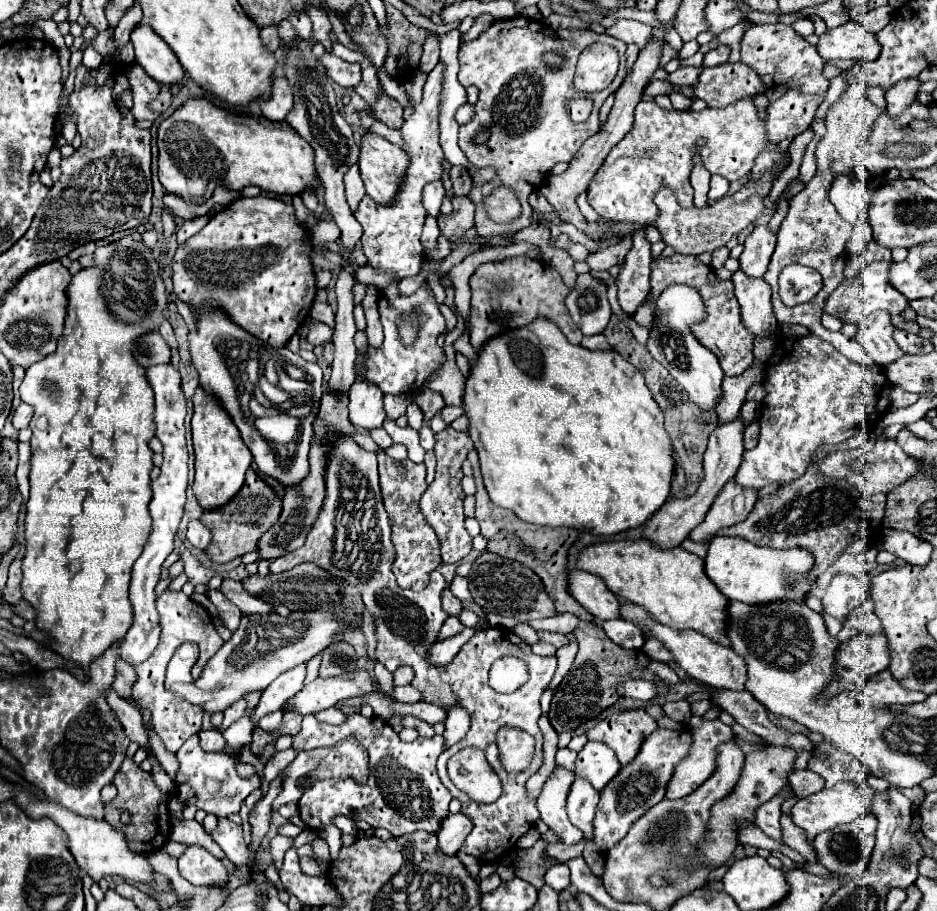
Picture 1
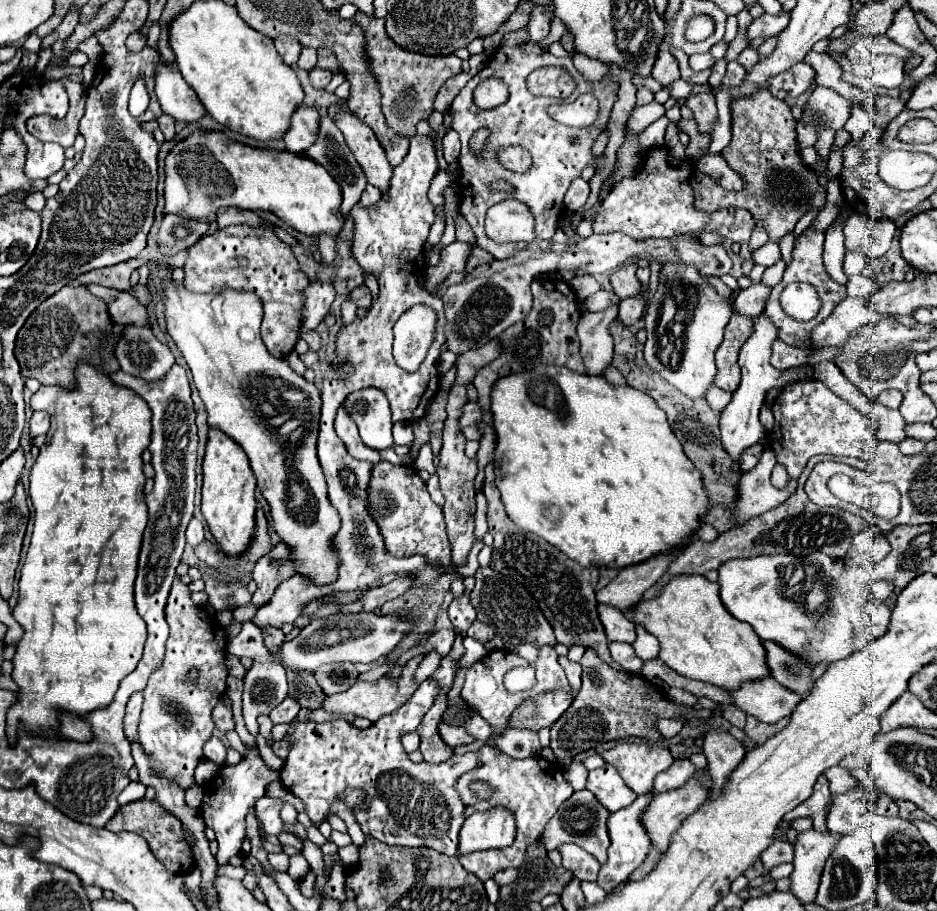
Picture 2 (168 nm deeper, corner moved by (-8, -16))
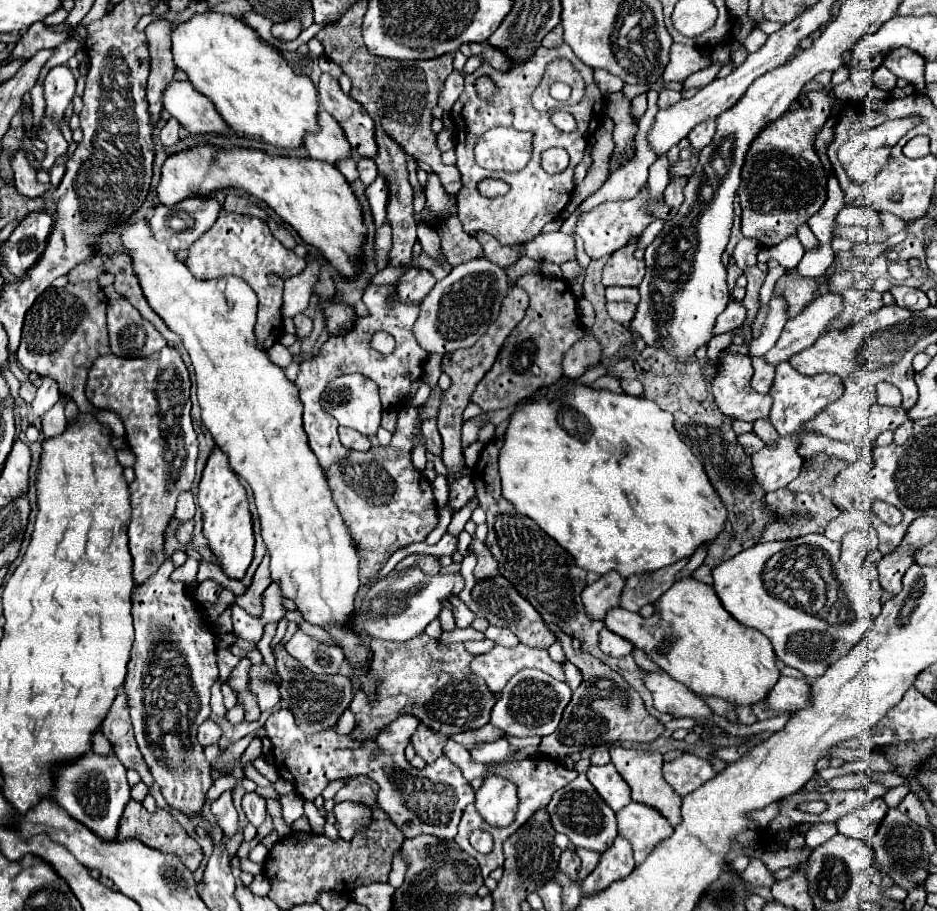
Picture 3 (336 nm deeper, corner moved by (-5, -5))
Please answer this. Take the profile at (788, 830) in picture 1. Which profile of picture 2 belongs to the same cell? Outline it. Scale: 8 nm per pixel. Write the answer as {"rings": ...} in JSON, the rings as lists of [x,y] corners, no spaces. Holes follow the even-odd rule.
{"rings":[[[776,840],[768,850],[762,852],[762,862],[766,868],[772,868],[772,866],[778,866],[782,862],[792,862],[794,860],[794,846],[790,842],[782,842],[782,840]]]}

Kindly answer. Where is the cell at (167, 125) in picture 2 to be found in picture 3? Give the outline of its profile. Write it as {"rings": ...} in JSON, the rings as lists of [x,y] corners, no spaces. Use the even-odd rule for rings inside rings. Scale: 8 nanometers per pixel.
{"rings":[[[171,117],[171,119],[167,121],[167,125],[161,129],[159,141],[161,141],[165,147],[177,145],[177,143],[179,143],[179,127],[181,127],[181,125]]]}

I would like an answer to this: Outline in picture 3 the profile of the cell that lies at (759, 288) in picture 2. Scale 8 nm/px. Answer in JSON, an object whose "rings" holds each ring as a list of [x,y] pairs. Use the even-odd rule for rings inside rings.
{"rings":[[[731,301],[727,309],[717,317],[717,323],[713,327],[713,335],[721,335],[727,331],[733,331],[735,327],[741,327],[741,321],[745,319],[745,307],[741,301]]]}

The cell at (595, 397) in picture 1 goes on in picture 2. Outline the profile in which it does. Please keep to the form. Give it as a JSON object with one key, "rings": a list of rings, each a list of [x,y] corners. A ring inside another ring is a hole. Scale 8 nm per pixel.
{"rings":[[[540,364],[534,368],[532,376],[528,372],[518,372],[512,376],[500,378],[492,388],[492,420],[494,420],[494,432],[496,432],[496,450],[494,450],[494,466],[496,466],[496,488],[500,490],[502,504],[506,506],[506,514],[510,520],[520,526],[526,532],[532,532],[540,538],[544,538],[548,544],[562,550],[566,556],[576,560],[578,564],[590,566],[610,566],[610,568],[624,568],[630,564],[644,562],[646,558],[660,554],[664,550],[676,548],[696,532],[700,518],[708,510],[708,498],[702,486],[702,476],[694,468],[694,464],[686,458],[682,444],[674,436],[666,414],[660,410],[660,406],[646,396],[644,392],[632,388],[632,386],[614,386],[604,376],[590,376],[590,374],[578,374],[564,366],[548,366]]]}

